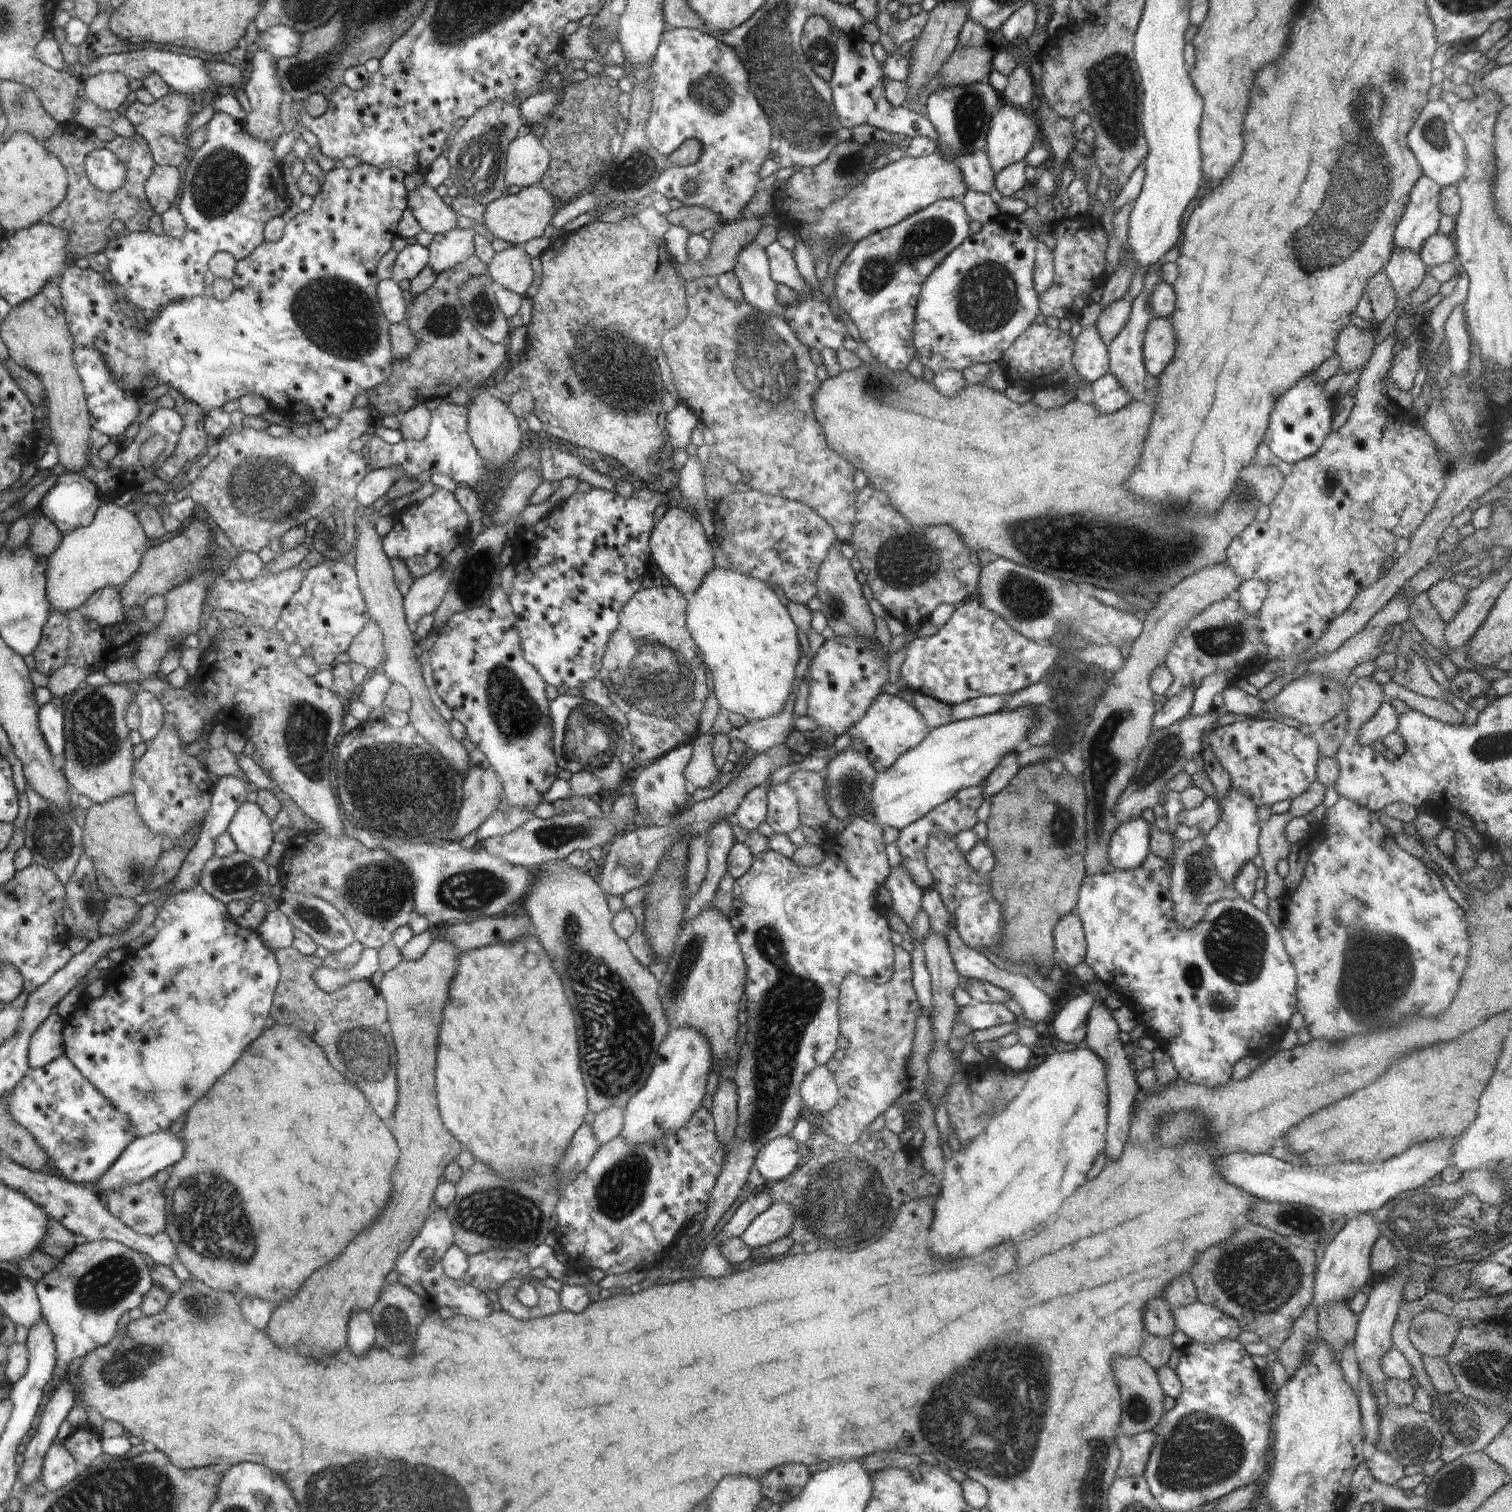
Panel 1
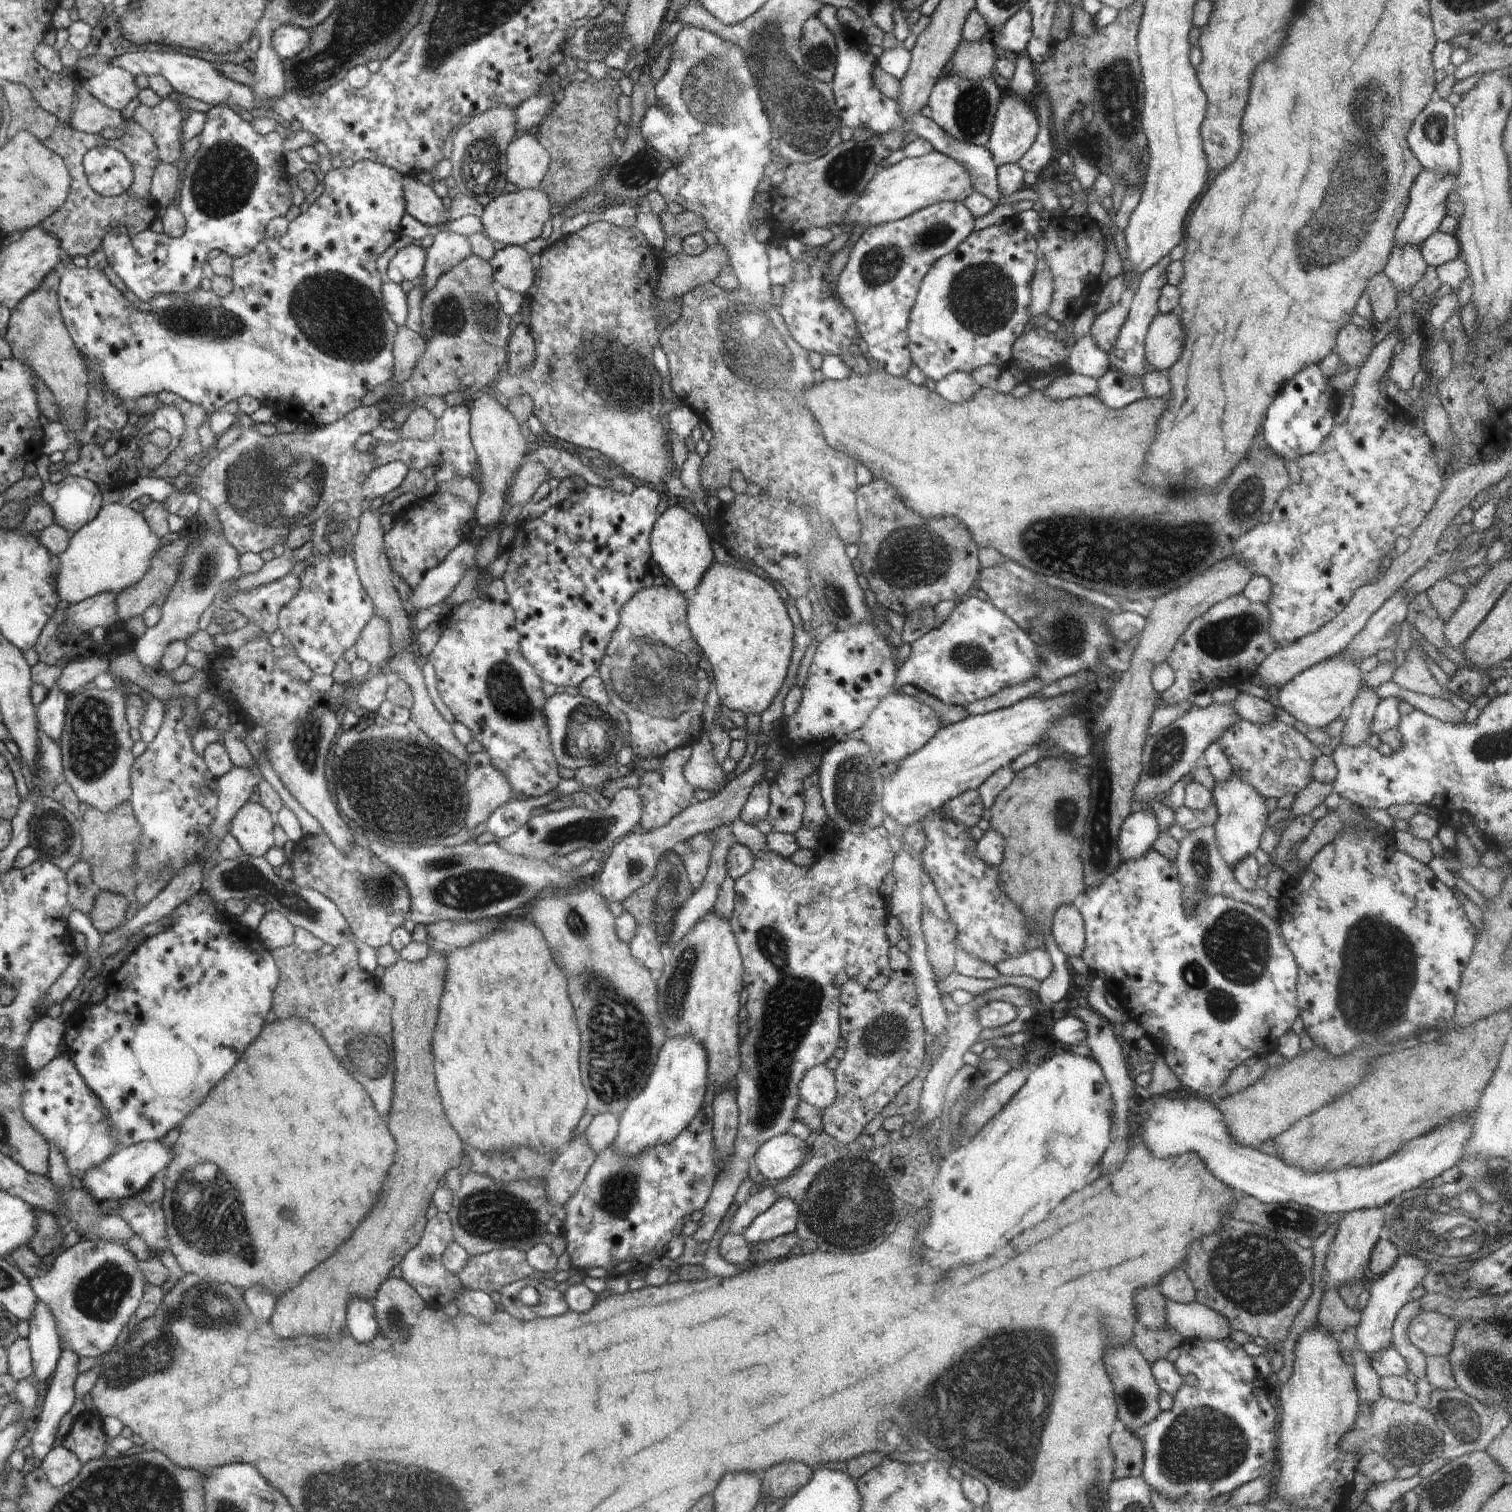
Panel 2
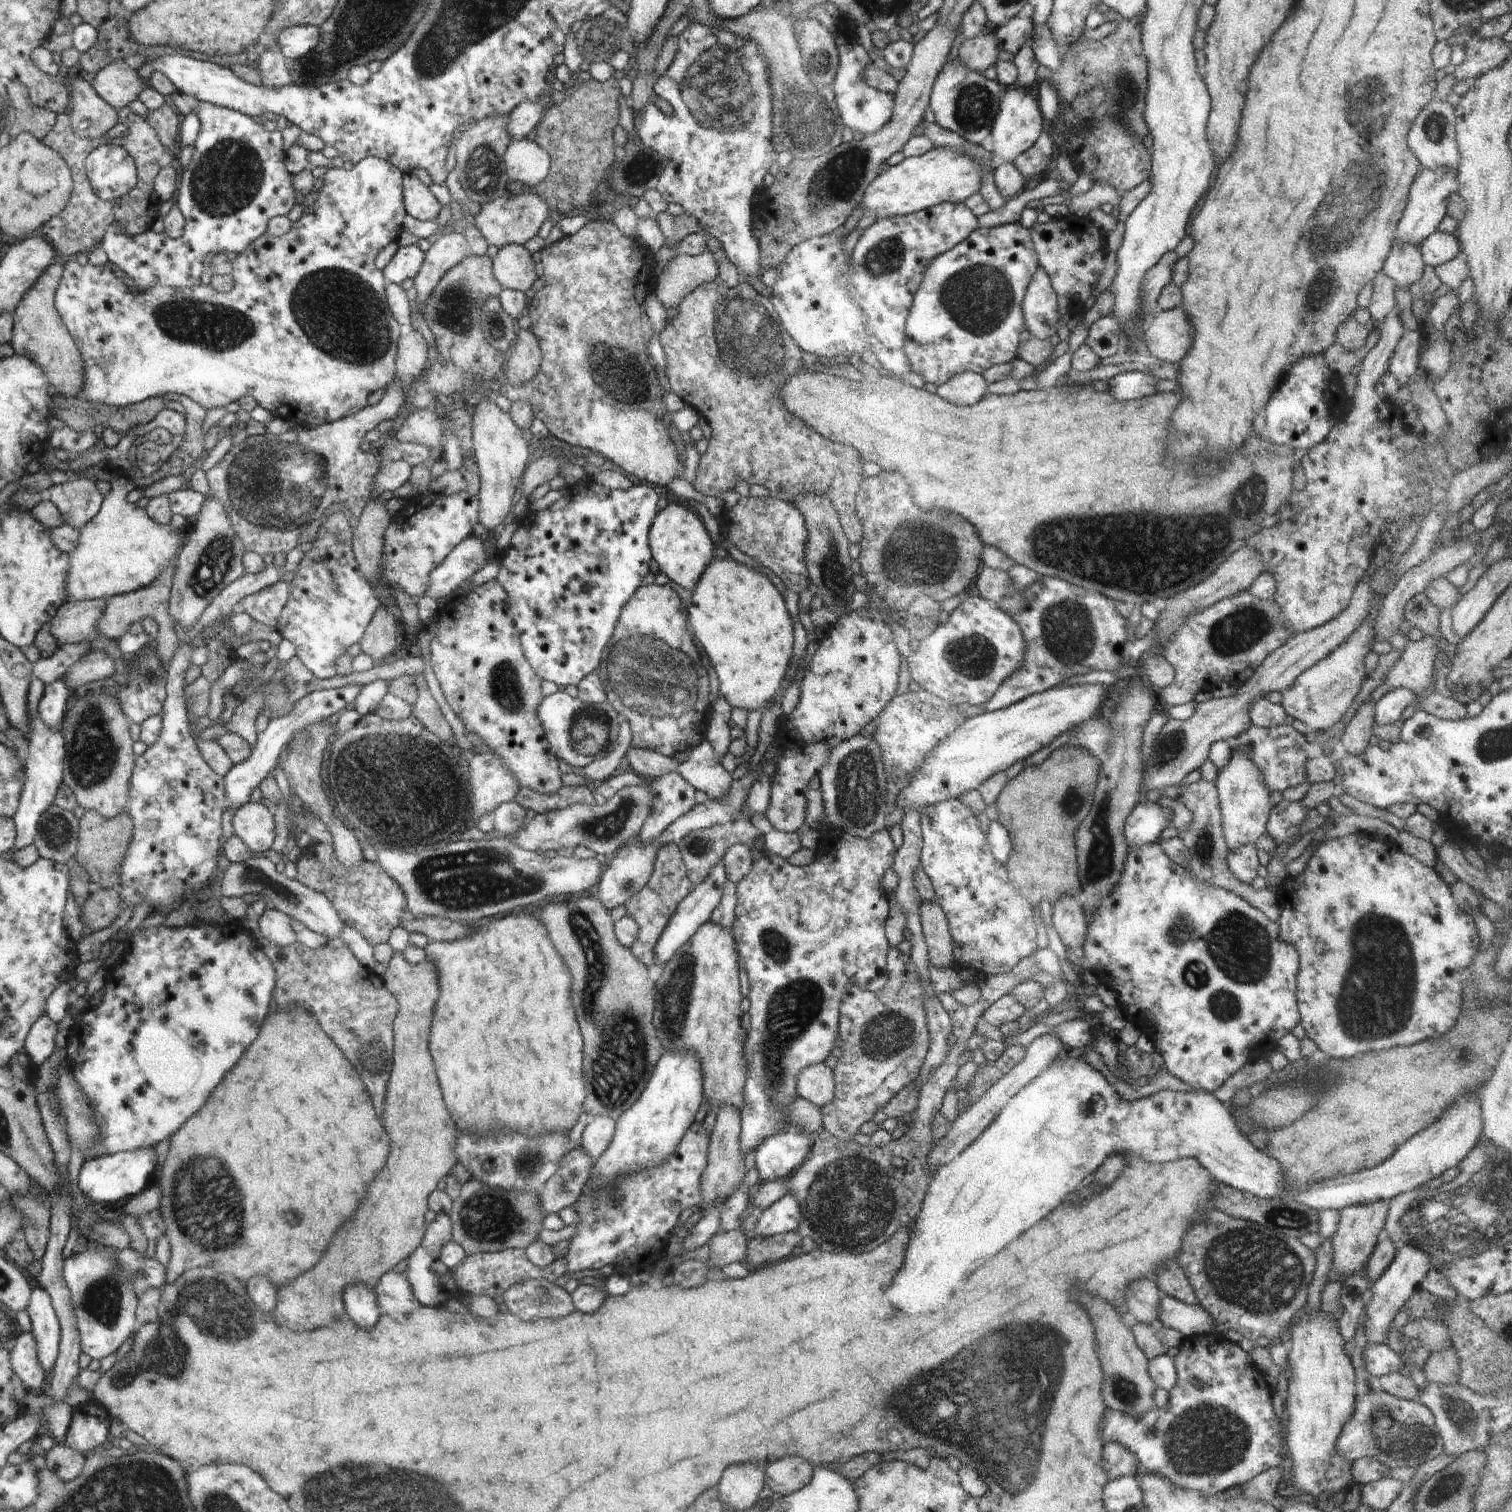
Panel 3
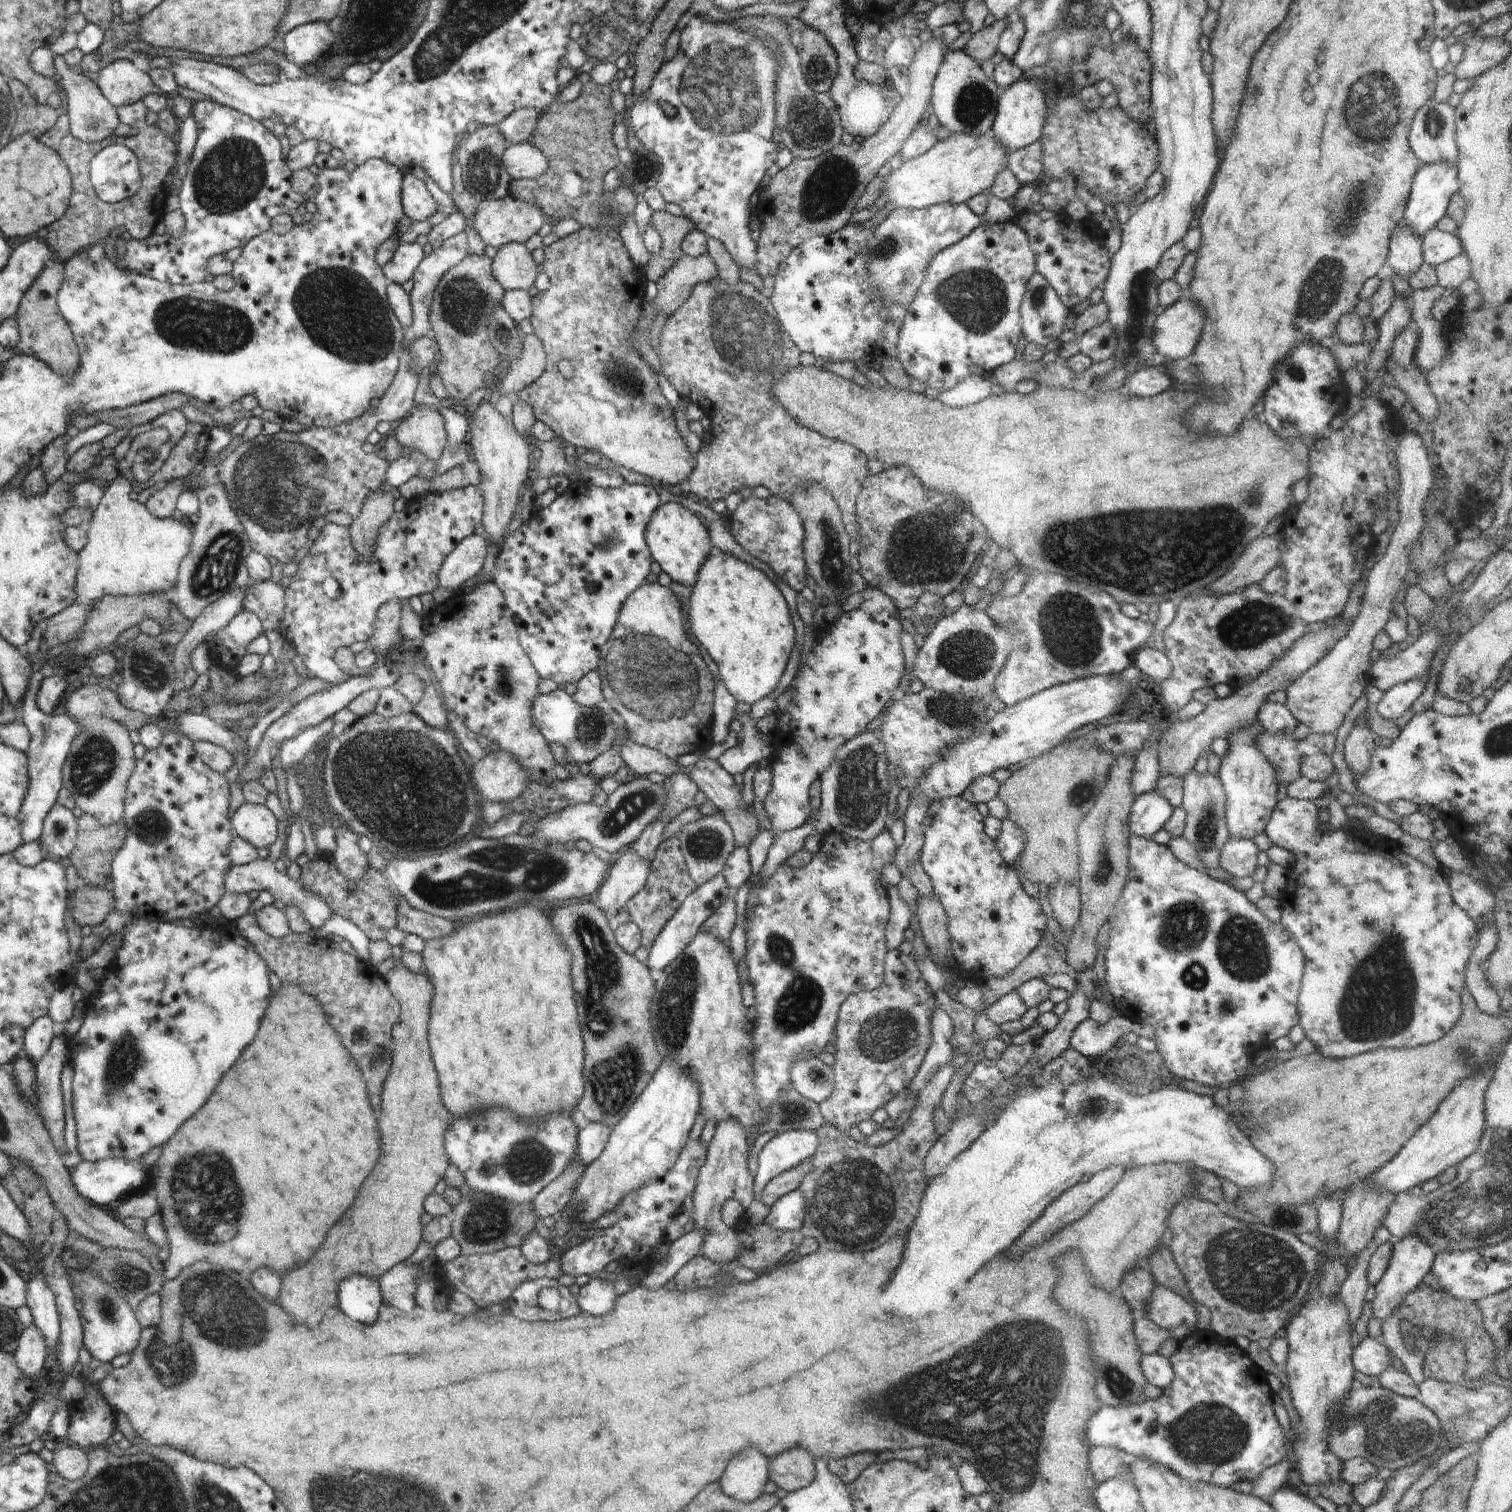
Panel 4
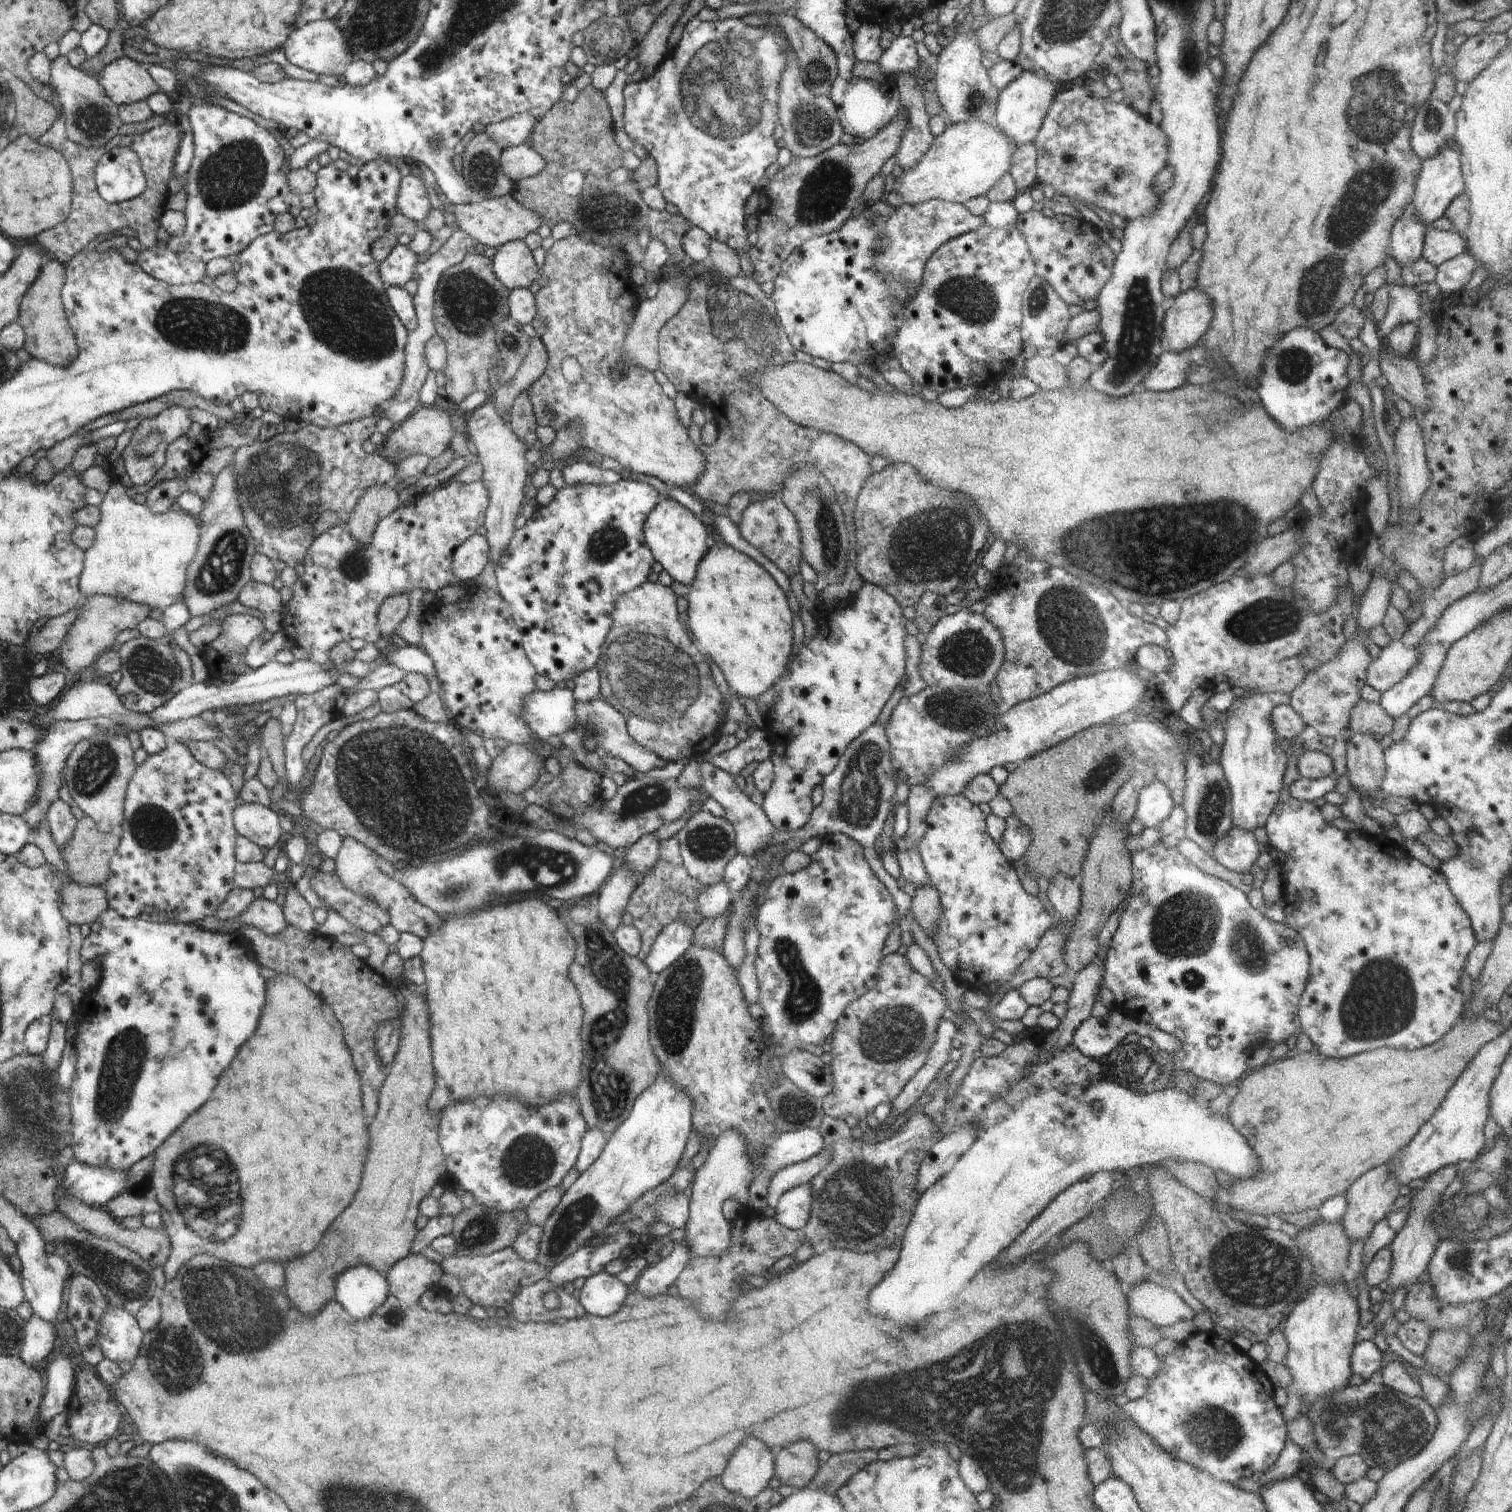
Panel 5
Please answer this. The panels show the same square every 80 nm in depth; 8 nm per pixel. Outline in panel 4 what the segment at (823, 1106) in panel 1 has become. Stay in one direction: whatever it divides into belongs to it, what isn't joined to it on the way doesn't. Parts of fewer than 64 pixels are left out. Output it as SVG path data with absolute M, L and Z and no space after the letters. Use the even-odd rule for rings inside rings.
M818 1056L794 1061L790 1078L791 1084L802 1096L818 1104L830 1096L835 1081L832 1067Z

